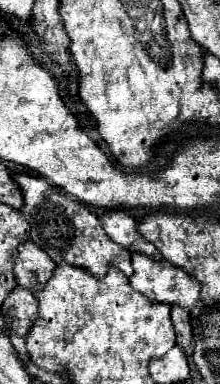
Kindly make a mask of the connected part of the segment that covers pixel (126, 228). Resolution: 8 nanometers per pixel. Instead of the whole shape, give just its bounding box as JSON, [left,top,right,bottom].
[100,210,140,246]

